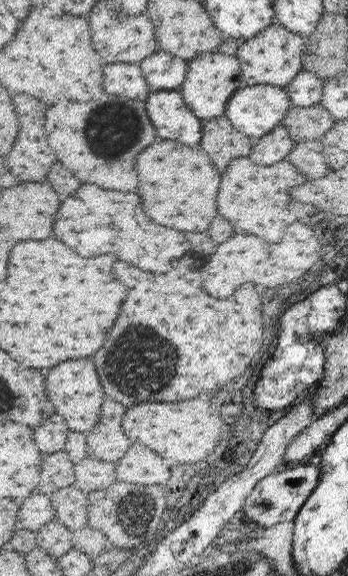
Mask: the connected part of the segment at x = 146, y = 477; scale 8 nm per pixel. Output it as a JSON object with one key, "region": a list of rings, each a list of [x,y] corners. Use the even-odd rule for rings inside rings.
{"region":[[[136,444],[136,448],[138,450],[134,450],[134,454],[130,452],[130,456],[134,458],[124,458],[118,466],[120,480],[134,484],[156,484],[166,480],[168,470],[164,460],[158,454],[154,454],[148,446]]]}

